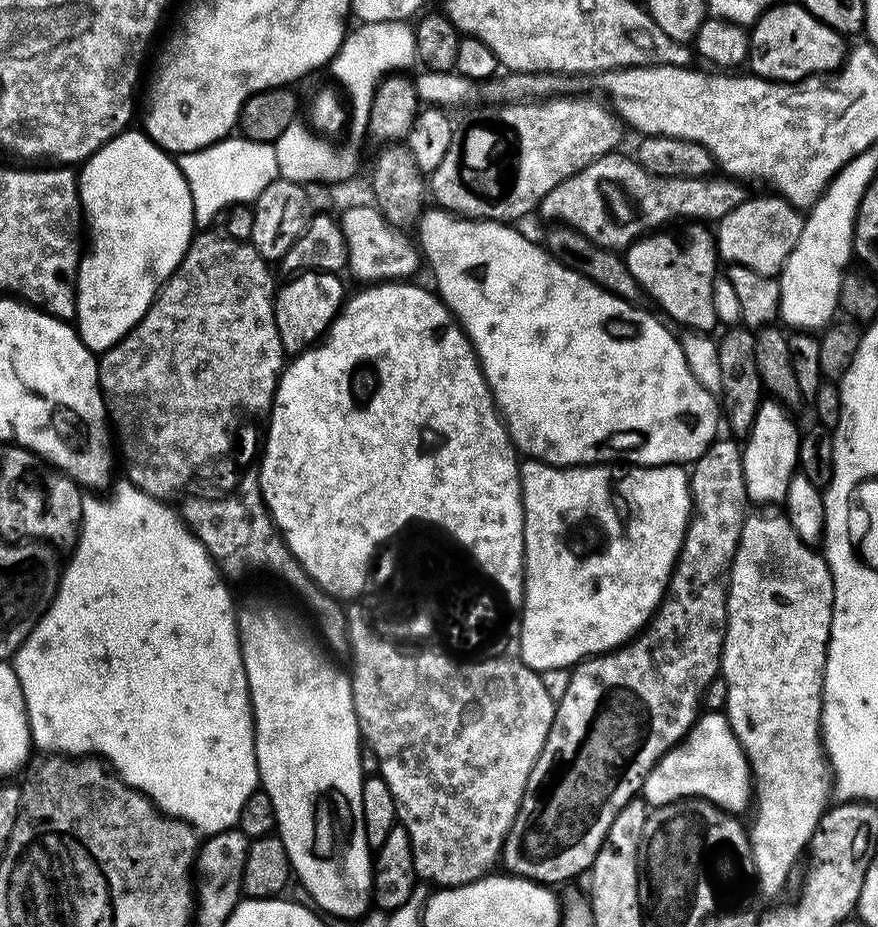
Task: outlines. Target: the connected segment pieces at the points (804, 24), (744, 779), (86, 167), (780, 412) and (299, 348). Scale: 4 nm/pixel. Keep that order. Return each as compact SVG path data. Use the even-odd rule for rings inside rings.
M776 2L751 25L746 64L752 67L749 68L751 75L761 76L764 80L791 82L821 72L834 72L843 64L845 55L845 37L814 18L814 14L804 9L803 3Z
M720 710L705 711L697 719L688 735L656 763L650 774L646 774L642 789L642 800L648 806L695 798L709 800L733 814L740 814L747 804L749 807L753 796L752 769L748 767L744 747L738 742L727 715Z
M128 128L108 140L94 155L81 165L77 175L80 207L83 217L92 226L92 239L87 239L85 248L81 253L79 268L76 271L76 319L74 321L80 340L96 354L102 354L117 344L129 331L145 316L146 310L152 305L157 293L163 288L165 281L172 276L185 252L191 244L192 237L196 230L196 223L193 218L193 199L190 198L189 184L180 170L179 163L163 148L157 147L147 133L141 129Z
M771 398L761 402L754 414L752 428L742 444L742 474L746 478L746 494L753 505L783 505L792 477L797 475L802 432L796 429L792 416L789 409Z
M302 272L288 278L281 288L279 285L275 289L274 318L278 326L278 338L282 338L285 353L299 354L327 333L346 299L344 284L340 279L334 272Z

